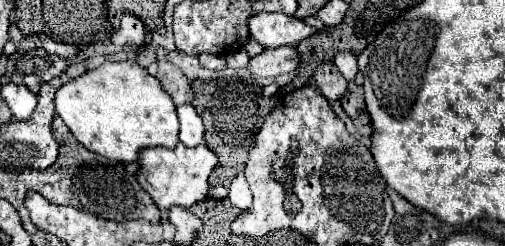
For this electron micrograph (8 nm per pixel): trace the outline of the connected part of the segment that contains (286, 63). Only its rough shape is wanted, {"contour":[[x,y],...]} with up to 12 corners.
{"contour":[[296,46],[266,48],[252,76],[282,76],[300,66]]}

